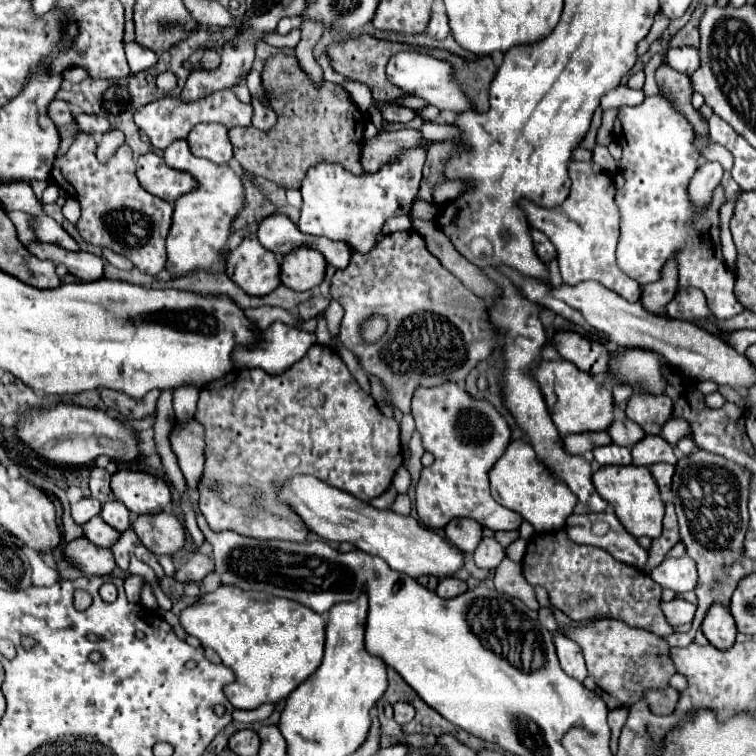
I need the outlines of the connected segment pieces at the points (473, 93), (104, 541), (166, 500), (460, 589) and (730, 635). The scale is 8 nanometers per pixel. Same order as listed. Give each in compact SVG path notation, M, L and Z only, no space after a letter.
M438 51L438 57L448 61L452 67L454 67L454 75L456 75L456 81L460 83L462 91L466 93L466 97L472 101L474 109L478 113L486 113L490 109L488 105L488 97L486 97L486 67L488 67L488 87L490 87L490 81L496 73L496 67L492 63L490 57L482 57L478 61L466 61L466 59L460 59L448 51Z
M92 517L84 525L84 537L90 539L98 547L108 547L110 549L118 541L120 533L114 527L110 527L108 523L104 523L102 517Z
M120 469L112 475L112 493L138 515L158 513L172 501L170 487L162 477L130 469Z
M446 577L446 579L440 579L438 583L438 589L436 589L436 595L442 597L442 599L452 599L452 597L458 597L466 591L466 583L456 579L456 577Z
M712 605L704 617L702 631L710 645L714 645L720 651L726 651L734 645L736 639L736 623L730 611L722 605Z

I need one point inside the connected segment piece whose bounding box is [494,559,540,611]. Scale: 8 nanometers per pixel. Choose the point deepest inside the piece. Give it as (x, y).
(508, 580)

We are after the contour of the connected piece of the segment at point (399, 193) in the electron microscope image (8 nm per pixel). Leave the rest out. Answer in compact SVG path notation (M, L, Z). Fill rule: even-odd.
M428 145L402 149L396 161L382 165L376 173L354 175L334 163L318 163L310 167L300 187L304 197L298 221L300 231L308 235L322 235L332 241L344 241L352 245L354 251L368 253L388 217L410 213L410 205L418 195L426 149Z

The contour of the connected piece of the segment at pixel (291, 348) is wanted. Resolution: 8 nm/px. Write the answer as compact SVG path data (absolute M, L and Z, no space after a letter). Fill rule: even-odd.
M274 321L266 331L262 331L262 341L254 349L238 347L234 351L236 370L246 367L262 367L270 375L280 375L290 369L306 351L316 343L314 333L300 331L282 321Z

